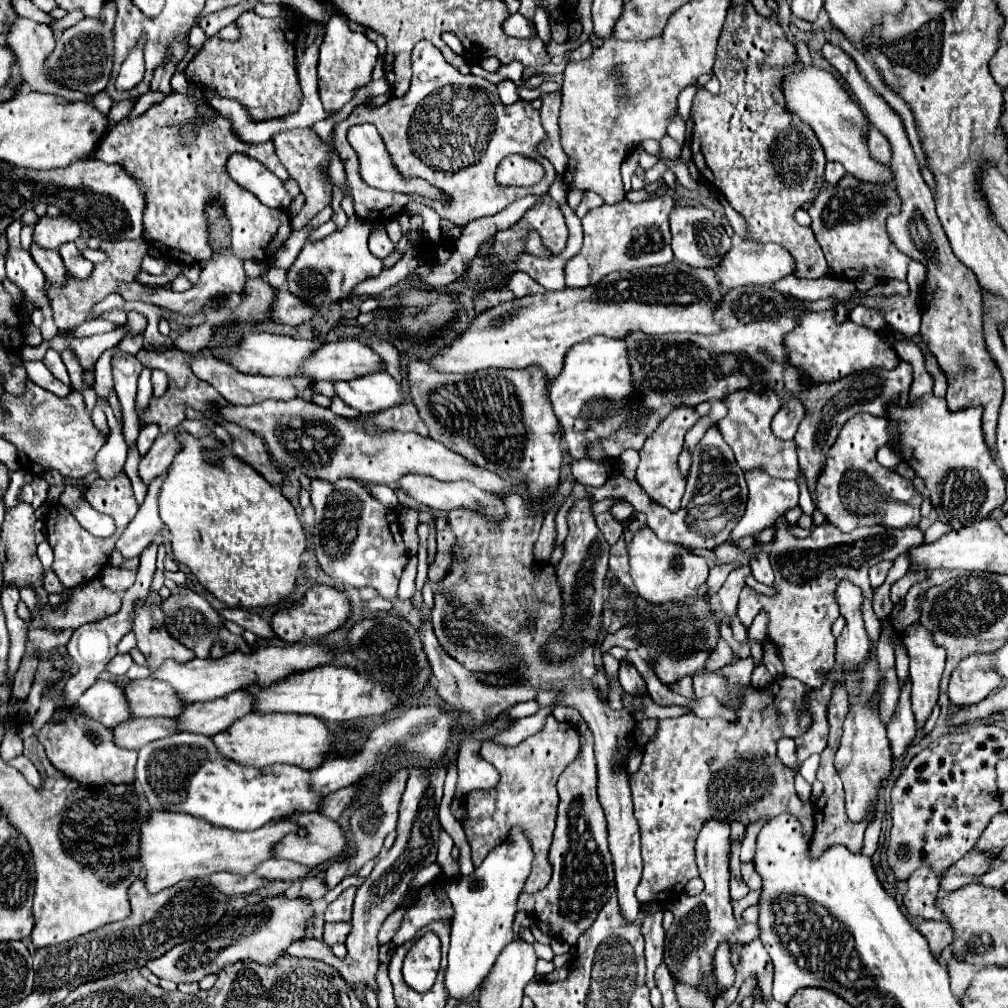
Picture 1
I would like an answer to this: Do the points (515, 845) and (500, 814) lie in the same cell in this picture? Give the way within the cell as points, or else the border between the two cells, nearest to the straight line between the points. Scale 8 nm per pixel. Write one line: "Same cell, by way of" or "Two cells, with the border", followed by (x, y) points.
Two cells, with the border (495, 848), (504, 843), (505, 839), (509, 838), (513, 829), (520, 827), (523, 833), (527, 835), (528, 842), (531, 843), (533, 855)

